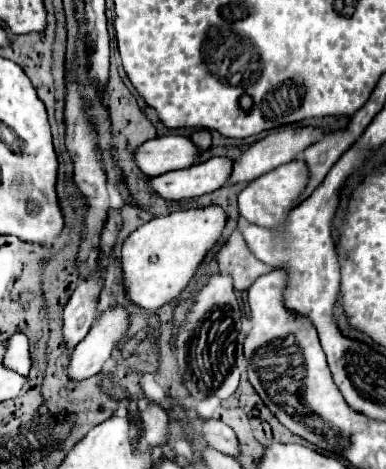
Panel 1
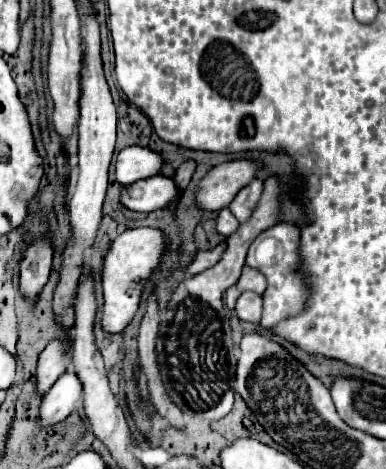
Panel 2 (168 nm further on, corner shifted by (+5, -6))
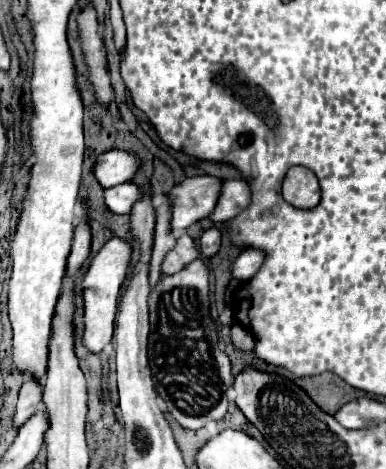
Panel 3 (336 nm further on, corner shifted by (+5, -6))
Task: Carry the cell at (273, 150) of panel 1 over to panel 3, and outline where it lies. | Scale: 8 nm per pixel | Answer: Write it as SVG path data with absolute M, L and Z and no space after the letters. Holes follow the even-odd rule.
M208 175L190 177L174 185L166 193L168 203L172 205L170 229L174 233L184 231L186 227L190 227L200 219L206 219L214 211L220 195L220 181L222 179Z

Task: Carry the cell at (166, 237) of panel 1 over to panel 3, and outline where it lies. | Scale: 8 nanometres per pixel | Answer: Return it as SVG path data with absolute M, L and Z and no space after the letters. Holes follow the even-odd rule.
M112 237L90 261L90 267L86 275L82 277L80 285L84 291L84 315L82 315L82 345L90 353L100 353L110 341L114 333L114 317L116 317L116 303L118 303L118 291L126 279L128 263L130 263L132 249L124 239Z

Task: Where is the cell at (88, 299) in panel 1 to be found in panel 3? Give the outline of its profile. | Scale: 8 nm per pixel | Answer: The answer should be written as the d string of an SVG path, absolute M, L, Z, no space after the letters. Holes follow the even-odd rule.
M28 379L22 389L20 389L20 397L18 397L18 405L16 405L16 413L12 417L14 421L14 429L22 427L36 411L38 405L42 403L42 385Z

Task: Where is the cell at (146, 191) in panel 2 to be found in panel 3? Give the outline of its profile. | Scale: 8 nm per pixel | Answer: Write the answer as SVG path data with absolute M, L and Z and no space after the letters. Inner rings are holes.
M122 183L104 191L104 203L112 213L128 213L136 199L140 199L140 187L134 183Z

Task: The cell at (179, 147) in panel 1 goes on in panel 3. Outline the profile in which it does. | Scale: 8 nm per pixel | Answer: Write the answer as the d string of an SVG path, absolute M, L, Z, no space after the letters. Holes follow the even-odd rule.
M112 149L96 157L94 177L104 189L108 189L130 181L138 169L140 169L140 161L136 159L134 153Z

